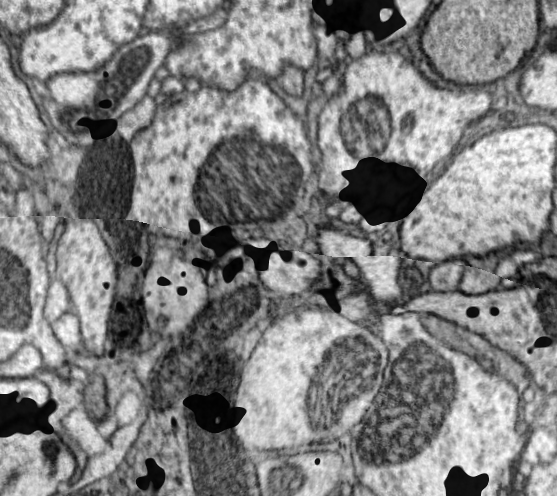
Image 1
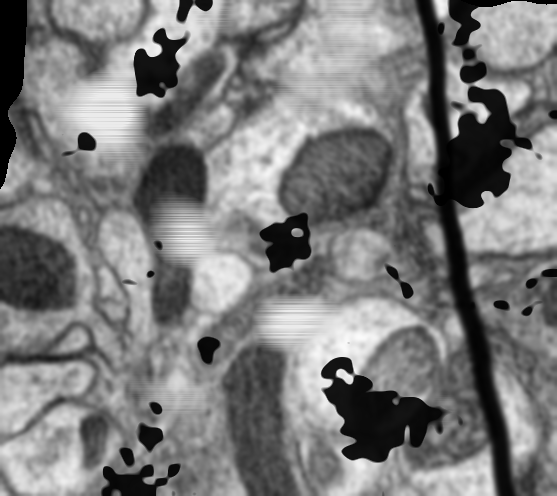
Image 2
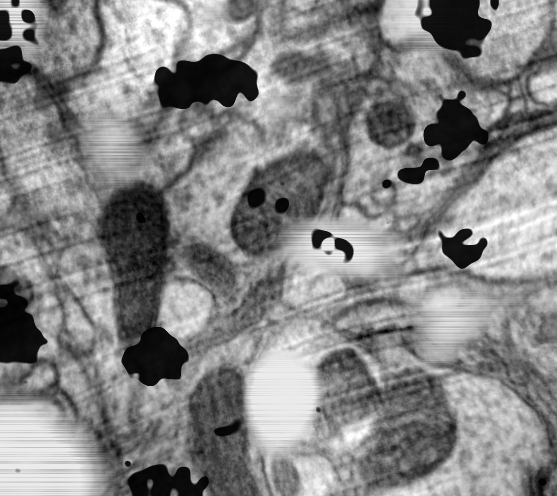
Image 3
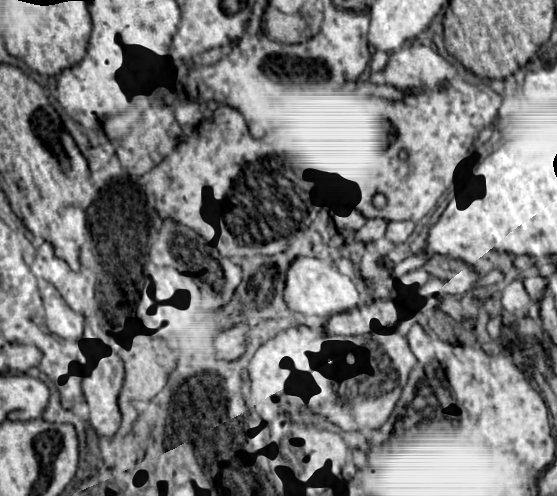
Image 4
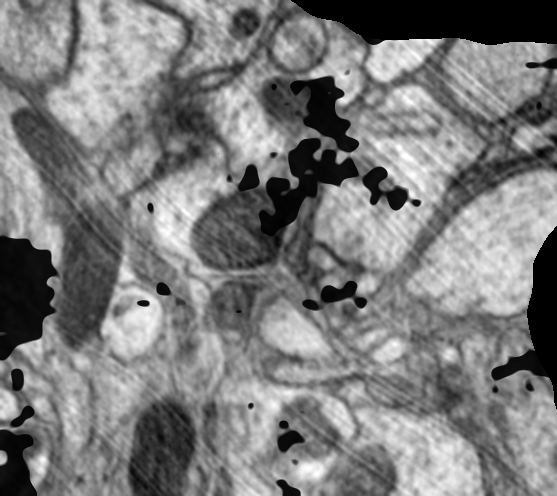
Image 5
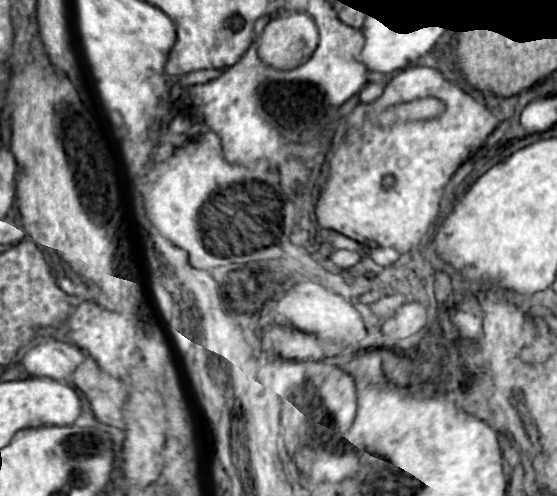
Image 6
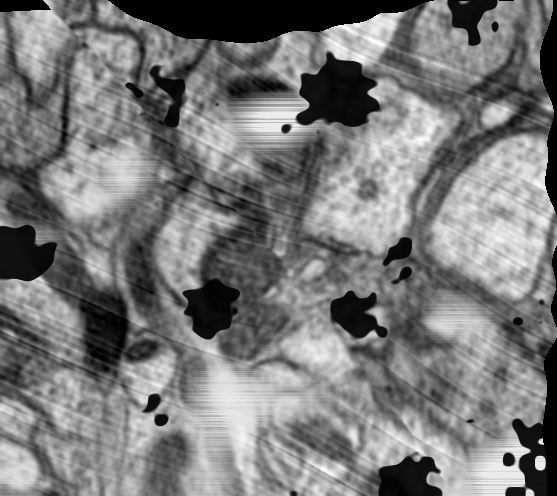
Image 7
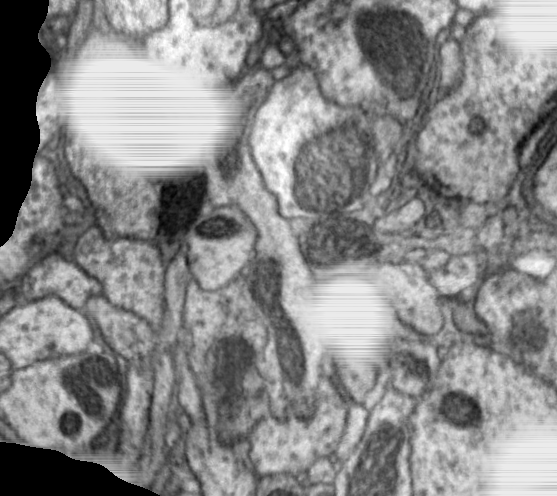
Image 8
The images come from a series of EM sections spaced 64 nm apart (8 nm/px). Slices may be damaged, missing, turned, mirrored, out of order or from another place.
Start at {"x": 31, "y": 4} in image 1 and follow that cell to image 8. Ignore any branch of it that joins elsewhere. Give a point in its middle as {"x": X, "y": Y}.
{"x": 135, "y": 4}

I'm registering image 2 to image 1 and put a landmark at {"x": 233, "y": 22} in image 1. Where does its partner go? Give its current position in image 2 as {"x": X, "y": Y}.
{"x": 302, "y": 24}

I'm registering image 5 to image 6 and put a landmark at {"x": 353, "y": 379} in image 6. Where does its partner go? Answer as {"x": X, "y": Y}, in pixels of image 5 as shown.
{"x": 345, "y": 403}

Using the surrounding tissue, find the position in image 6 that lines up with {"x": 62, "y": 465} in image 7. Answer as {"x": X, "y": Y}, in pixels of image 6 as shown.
{"x": 109, "y": 407}

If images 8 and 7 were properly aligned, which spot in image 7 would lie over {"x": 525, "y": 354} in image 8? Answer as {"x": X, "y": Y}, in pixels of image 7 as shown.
{"x": 433, "y": 414}

